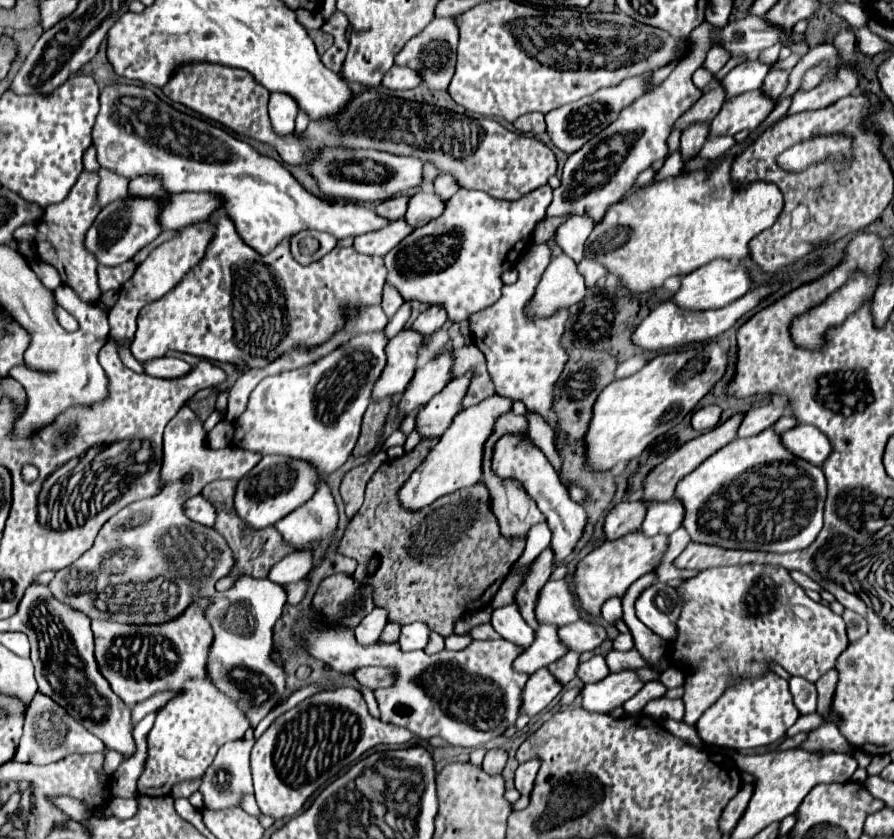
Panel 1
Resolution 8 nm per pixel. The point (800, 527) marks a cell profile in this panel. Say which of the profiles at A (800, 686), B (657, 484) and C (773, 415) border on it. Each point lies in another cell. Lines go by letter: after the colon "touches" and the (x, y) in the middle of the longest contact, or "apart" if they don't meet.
A: apart
B: touches (701, 463)
C: touches (753, 435)

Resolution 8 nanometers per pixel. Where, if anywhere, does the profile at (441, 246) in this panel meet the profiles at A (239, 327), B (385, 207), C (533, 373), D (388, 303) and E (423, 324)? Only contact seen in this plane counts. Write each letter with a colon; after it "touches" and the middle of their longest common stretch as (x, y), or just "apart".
A: touches (385, 269)
B: apart
C: touches (489, 305)
D: touches (396, 289)
E: touches (441, 306)

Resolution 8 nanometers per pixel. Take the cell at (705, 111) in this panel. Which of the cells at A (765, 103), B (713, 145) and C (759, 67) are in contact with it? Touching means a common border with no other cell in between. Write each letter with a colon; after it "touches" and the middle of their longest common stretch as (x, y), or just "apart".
A: touches (719, 111)
B: apart
C: touches (724, 89)

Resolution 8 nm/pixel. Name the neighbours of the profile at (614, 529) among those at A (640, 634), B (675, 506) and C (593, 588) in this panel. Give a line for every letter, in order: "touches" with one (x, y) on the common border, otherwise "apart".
A: apart
B: touches (644, 516)
C: touches (623, 536)

